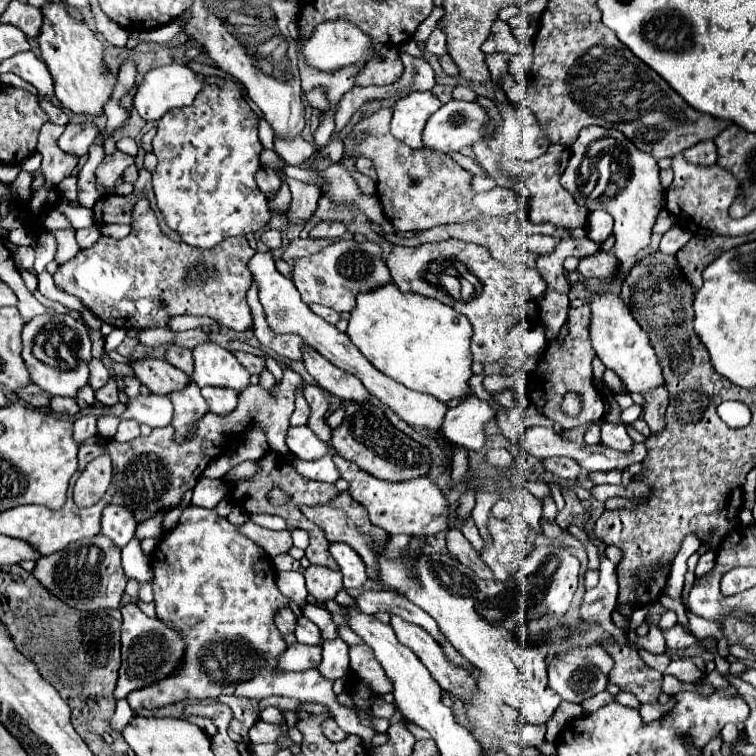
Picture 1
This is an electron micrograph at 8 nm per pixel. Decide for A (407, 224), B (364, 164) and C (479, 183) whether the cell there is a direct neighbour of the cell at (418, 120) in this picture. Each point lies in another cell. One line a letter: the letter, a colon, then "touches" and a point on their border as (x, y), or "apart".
A: touches (397, 137)
B: apart
C: apart

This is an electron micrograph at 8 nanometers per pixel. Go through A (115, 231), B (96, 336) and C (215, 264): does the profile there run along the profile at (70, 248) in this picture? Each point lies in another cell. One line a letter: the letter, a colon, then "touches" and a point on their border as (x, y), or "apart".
A: apart
B: apart
C: touches (72, 257)

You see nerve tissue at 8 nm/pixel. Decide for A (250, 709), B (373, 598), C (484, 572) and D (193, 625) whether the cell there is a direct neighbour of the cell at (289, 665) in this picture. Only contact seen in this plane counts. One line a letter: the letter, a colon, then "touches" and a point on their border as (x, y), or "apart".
A: apart
B: apart
C: apart
D: touches (289, 671)

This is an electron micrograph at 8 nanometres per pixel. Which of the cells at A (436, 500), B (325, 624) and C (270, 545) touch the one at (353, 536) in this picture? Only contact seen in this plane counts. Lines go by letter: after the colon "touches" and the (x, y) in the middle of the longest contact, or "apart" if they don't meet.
A: touches (368, 513)
B: apart
C: apart

